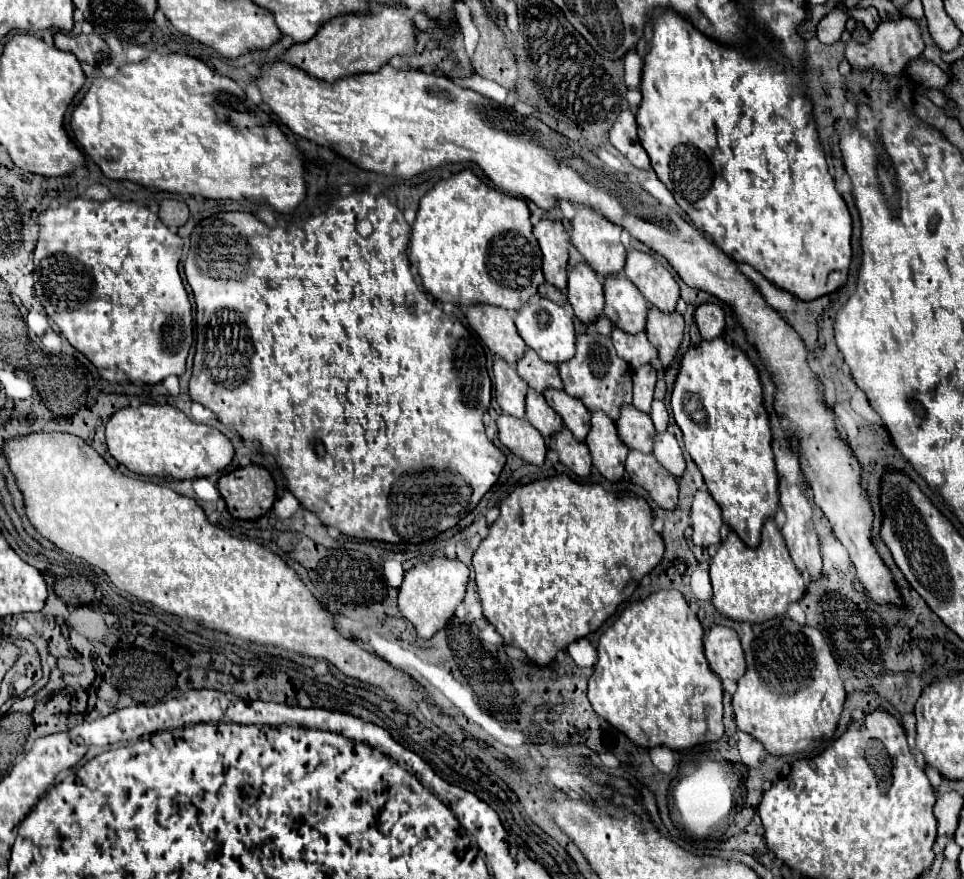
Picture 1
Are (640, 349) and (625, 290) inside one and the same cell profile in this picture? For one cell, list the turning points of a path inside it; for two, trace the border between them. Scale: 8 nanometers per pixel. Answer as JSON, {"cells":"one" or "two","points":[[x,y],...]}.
{"cells":"two","points":[[614,327],[617,327],[617,329],[621,329],[622,332],[630,333],[630,336],[636,336],[637,333],[646,332]]}

